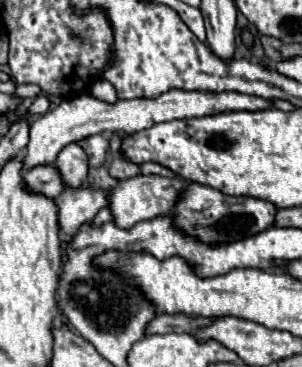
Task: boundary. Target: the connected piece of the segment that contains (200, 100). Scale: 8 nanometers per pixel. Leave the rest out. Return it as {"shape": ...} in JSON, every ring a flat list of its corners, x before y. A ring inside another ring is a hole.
{"shape":[[172,88,158,98,132,98,132,100,116,100,112,104,98,100,90,94,78,94,64,98,54,110,36,118,30,126,30,142,22,156,22,170,30,170,42,164,52,164,58,152,76,142,76,138,86,138,88,134,102,134,102,132,120,132,120,134,134,134,146,130,158,122,170,120,184,120,184,118,200,118,212,116,220,112,260,112,272,108,272,100,264,100,250,94,240,92,204,92,204,90,180,90]]}

